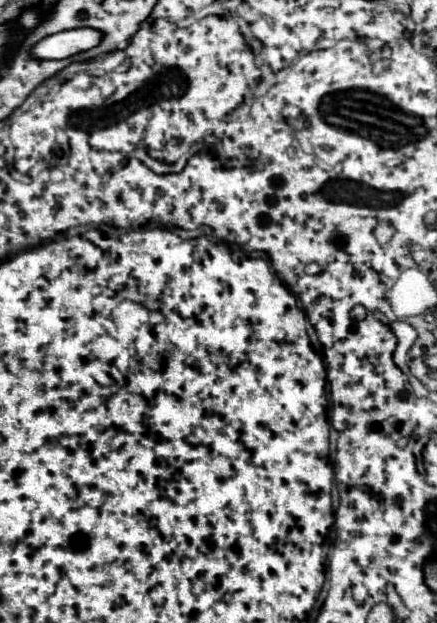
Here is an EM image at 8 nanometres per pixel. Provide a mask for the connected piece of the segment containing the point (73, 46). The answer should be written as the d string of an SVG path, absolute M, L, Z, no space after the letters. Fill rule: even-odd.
M78 27L44 37L32 47L30 53L36 59L66 59L76 53L88 51L90 47L96 47L98 39L102 39L98 31L90 31L90 27Z

